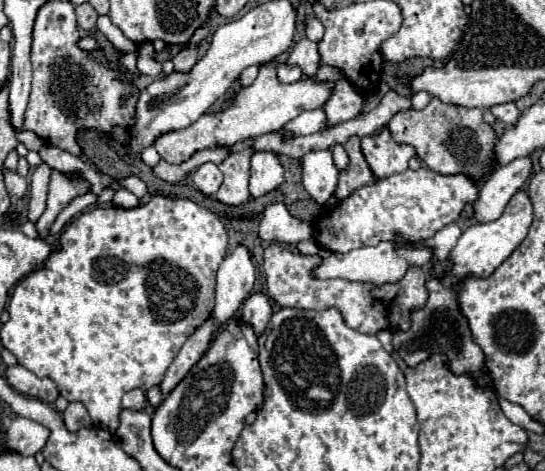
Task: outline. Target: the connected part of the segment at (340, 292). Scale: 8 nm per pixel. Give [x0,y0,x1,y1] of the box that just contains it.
[264,244,428,334]

